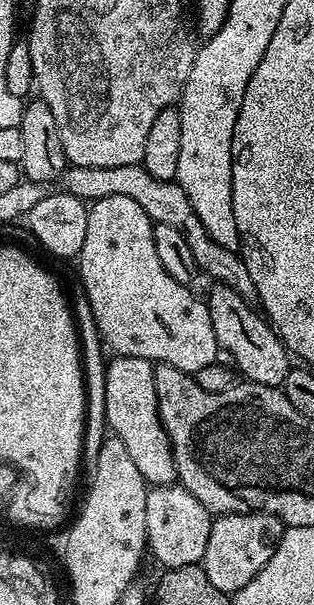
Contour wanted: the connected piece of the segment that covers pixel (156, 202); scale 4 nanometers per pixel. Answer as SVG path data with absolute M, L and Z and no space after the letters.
M141 164L128 167L70 165L62 172L60 189L61 192L76 195L87 203L99 201L108 195L124 195L127 199L140 203L140 207L144 207L144 211L155 225L165 223L167 227L173 227L175 231L180 231L180 235L184 235L188 247L192 247L192 259L196 259L203 274L207 273L208 276L215 277L215 282L232 287L240 295L240 299L244 299L250 305L258 305L256 283L252 283L252 275L248 275L248 267L242 262L241 256L216 243L212 235L204 231L204 223L200 223L196 211L192 211L192 203L188 203L188 195L184 195L184 187L180 187L177 180L156 179L156 175L148 175L148 171Z

